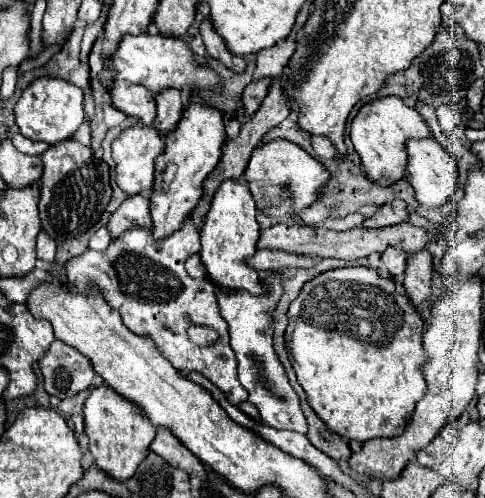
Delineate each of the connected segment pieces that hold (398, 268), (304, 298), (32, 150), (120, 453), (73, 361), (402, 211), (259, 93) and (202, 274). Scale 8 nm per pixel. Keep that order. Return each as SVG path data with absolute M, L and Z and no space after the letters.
M386 249L382 253L382 263L386 265L386 269L390 271L392 277L398 277L398 275L404 275L404 269L406 269L406 253L402 249Z
M368 267L326 271L302 287L298 299L290 303L288 319L286 343L292 367L310 407L328 429L358 443L402 435L418 399L426 393L422 375L424 323L410 305L410 299L396 293L394 281L378 277L378 273Z
M16 133L14 137L12 137L12 143L14 143L14 147L18 149L18 151L22 151L22 153L26 153L26 155L42 155L50 145L48 143L42 143L42 141L30 141L30 139L26 139L24 135L20 135L20 133Z
M100 385L88 395L84 403L84 431L90 439L94 465L114 481L126 481L136 473L136 467L150 453L150 443L156 435L156 427L140 415L140 409L132 407L128 399L116 395L108 385Z
M54 341L38 361L44 377L44 389L58 399L72 397L94 383L90 361L62 341Z
M392 201L382 205L372 217L364 221L364 227L368 229L380 229L388 225L398 225L408 221L408 205L404 201Z
M264 77L264 79L252 81L252 83L244 89L244 109L246 109L246 113L252 115L252 113L260 107L260 103L264 101L264 97L266 97L266 93L268 93L270 83L272 83L272 77Z
M192 255L192 257L186 259L186 271L194 279L206 279L206 269L204 269L204 265L202 265L198 255Z

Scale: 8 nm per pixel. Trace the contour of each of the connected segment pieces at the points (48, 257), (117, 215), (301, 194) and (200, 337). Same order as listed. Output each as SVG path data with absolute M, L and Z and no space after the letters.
M44 231L38 235L38 243L36 243L36 251L38 251L38 259L52 263L54 261L54 253L56 253L56 243L52 237L48 237Z
M132 195L128 197L110 217L108 231L112 239L120 237L120 233L132 229L132 227L150 227L150 203L144 195Z
M274 139L254 149L244 177L258 209L270 217L294 219L318 199L318 191L324 187L330 175L322 163L312 159L298 145L286 139Z
M194 325L194 327L188 327L188 339L200 347L206 347L206 345L214 345L218 335L216 335L216 331L212 331L208 327Z

